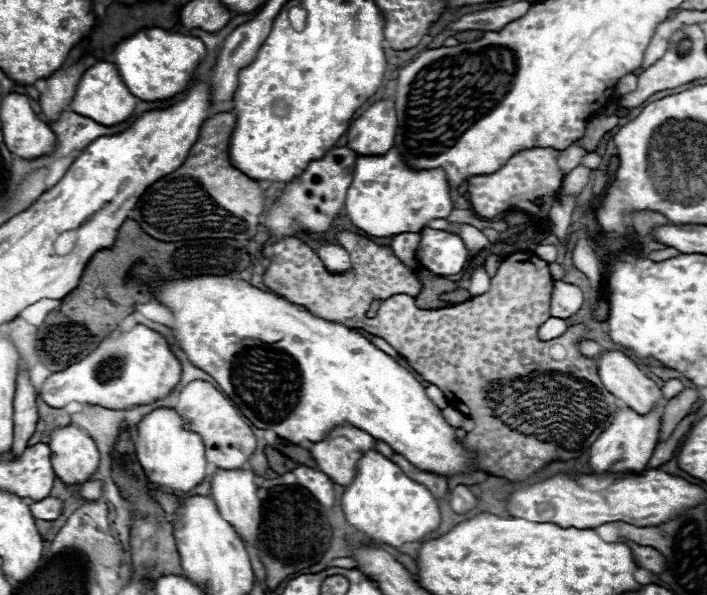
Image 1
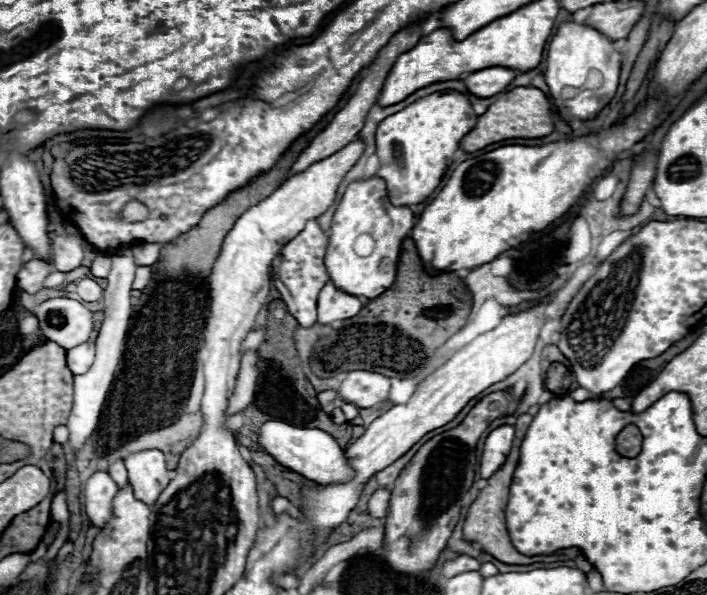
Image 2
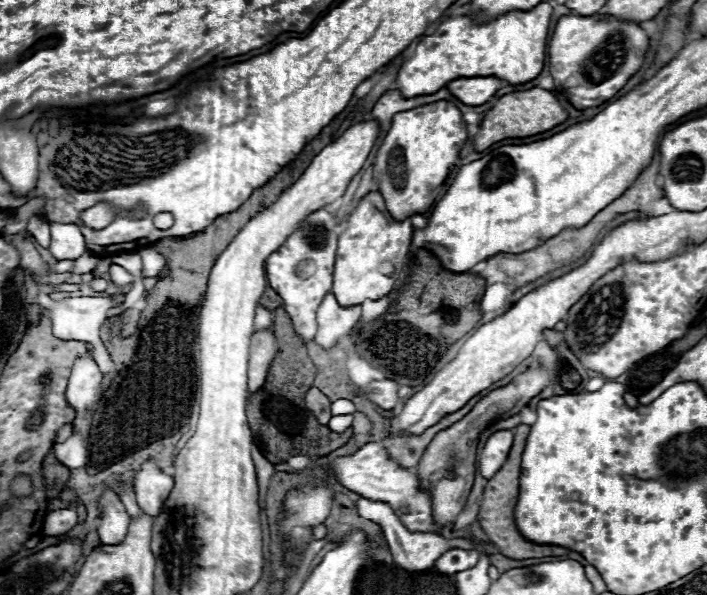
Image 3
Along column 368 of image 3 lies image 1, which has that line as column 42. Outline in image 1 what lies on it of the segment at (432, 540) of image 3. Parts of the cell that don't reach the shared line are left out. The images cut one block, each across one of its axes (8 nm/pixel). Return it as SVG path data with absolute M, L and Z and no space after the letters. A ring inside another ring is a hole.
M48 496L40 502L30 504L32 514L36 518L42 518L42 520L56 520L62 514L62 508L64 508L64 502L60 498L54 498L54 496Z

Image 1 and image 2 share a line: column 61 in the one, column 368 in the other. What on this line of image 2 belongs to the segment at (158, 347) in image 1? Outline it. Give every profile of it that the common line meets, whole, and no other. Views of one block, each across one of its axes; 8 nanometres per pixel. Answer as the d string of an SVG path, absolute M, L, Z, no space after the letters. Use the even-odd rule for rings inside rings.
M368 370L350 372L340 386L342 402L352 402L358 408L372 408L388 400L388 392L390 392L390 378Z

